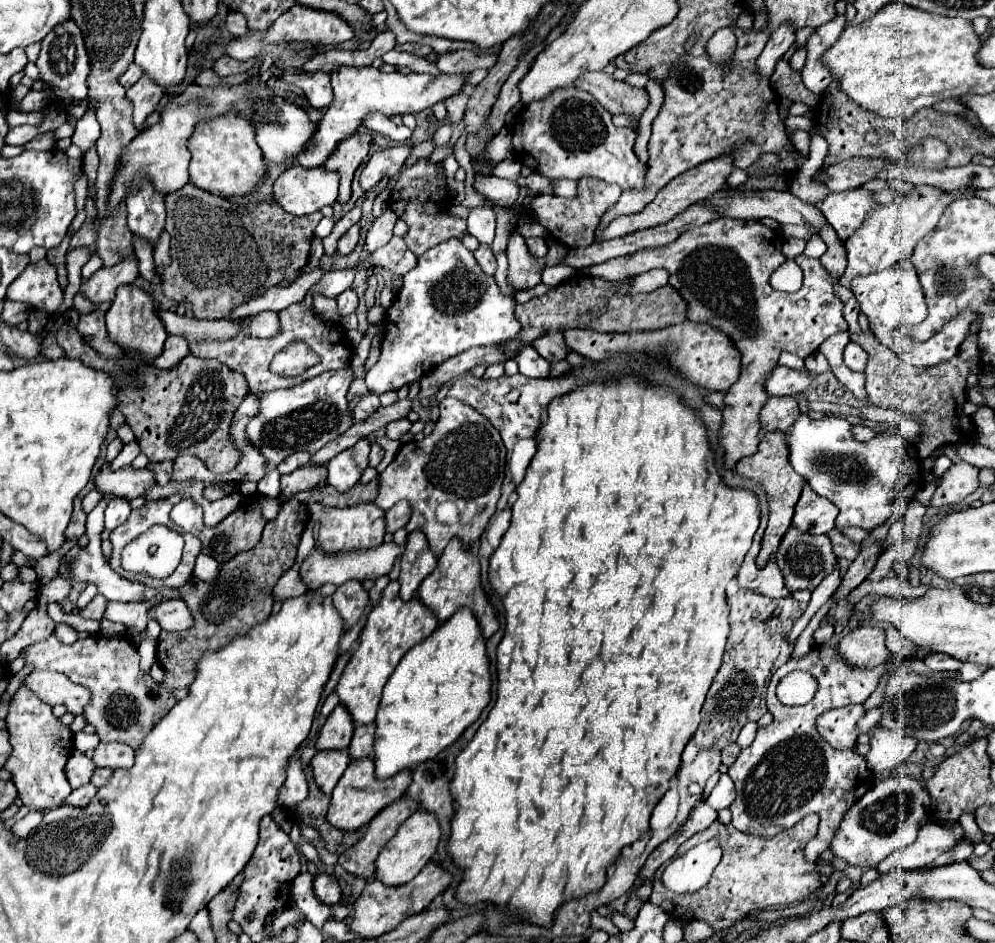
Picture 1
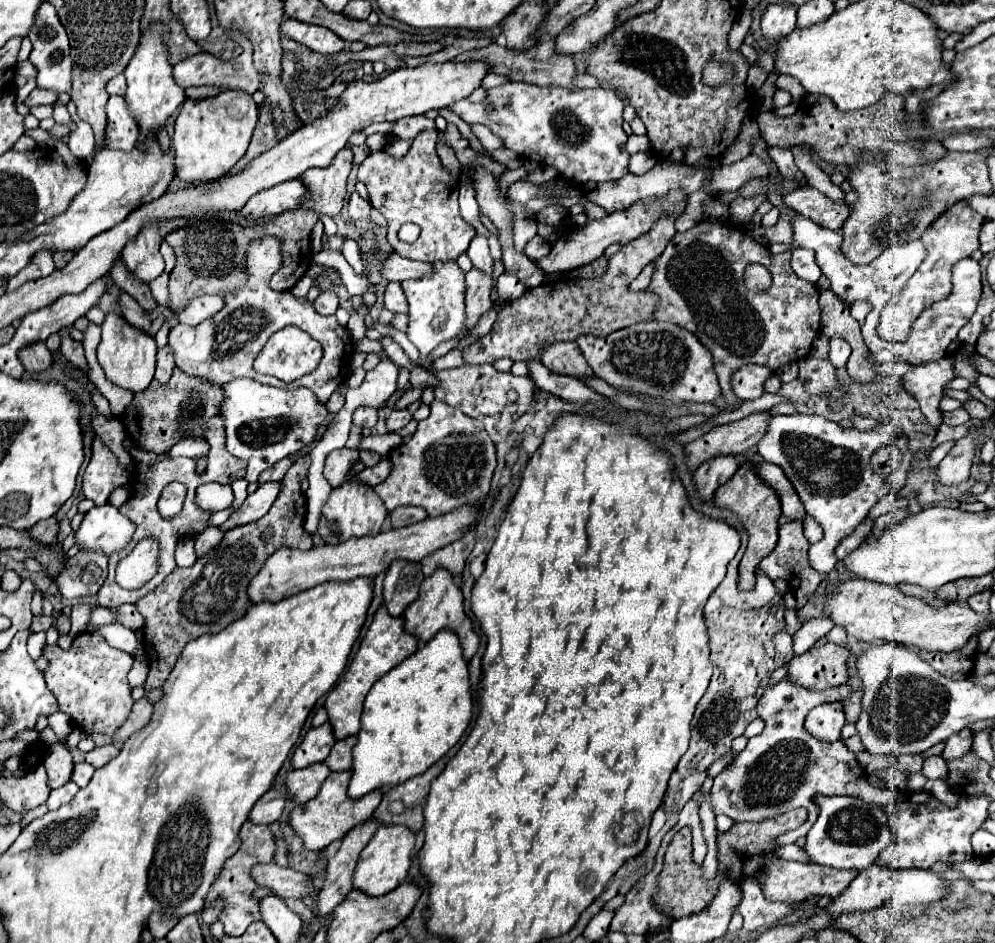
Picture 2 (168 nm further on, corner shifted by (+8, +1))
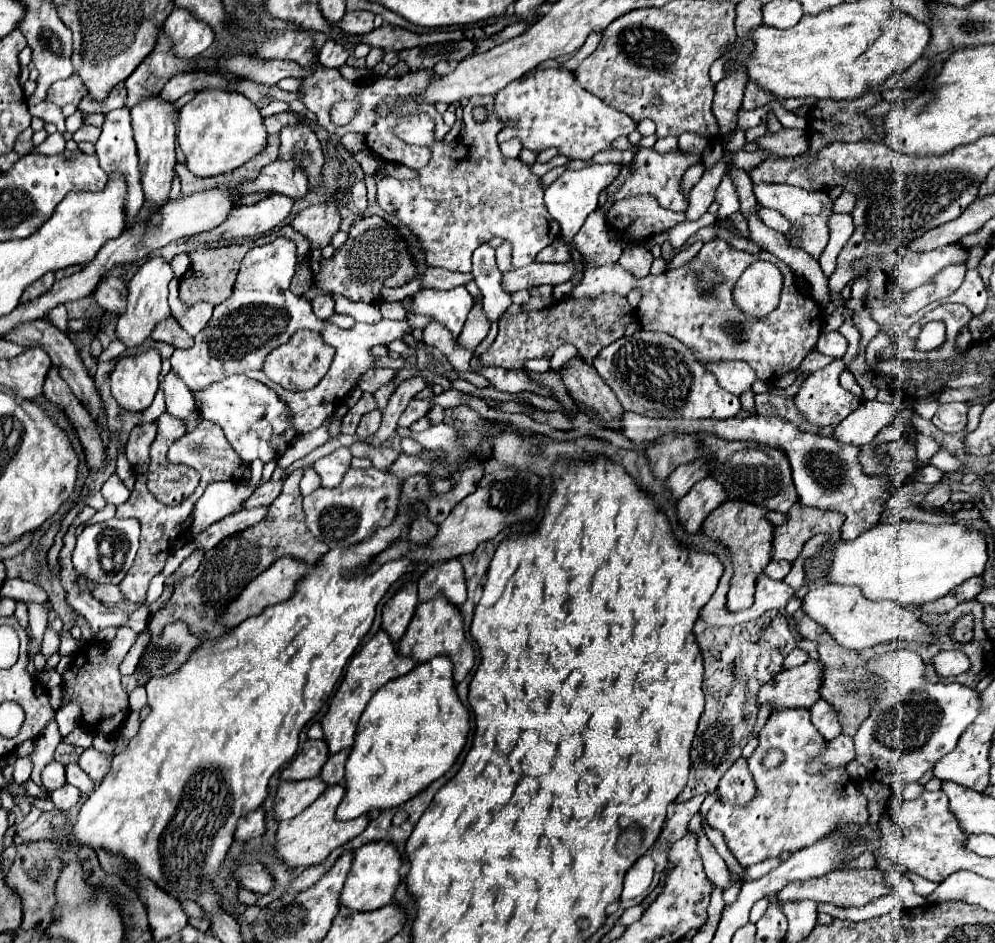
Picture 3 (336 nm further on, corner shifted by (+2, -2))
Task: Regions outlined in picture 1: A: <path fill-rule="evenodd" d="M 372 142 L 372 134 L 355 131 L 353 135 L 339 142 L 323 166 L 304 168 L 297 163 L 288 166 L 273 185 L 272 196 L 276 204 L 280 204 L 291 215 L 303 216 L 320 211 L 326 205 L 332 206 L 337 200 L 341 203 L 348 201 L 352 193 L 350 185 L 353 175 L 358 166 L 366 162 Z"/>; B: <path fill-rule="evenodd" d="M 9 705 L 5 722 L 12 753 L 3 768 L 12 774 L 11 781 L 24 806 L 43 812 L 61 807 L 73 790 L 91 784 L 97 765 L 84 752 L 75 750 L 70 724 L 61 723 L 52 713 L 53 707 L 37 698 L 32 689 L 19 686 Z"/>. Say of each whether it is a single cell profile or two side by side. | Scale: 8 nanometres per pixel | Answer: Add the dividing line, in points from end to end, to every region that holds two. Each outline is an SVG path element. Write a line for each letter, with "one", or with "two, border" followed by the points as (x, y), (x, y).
A: two, border (323, 165), (325, 168), (332, 169), (338, 176), (337, 199)
B: two, border (75, 750), (67, 758), (64, 769), (68, 784), (72, 790)

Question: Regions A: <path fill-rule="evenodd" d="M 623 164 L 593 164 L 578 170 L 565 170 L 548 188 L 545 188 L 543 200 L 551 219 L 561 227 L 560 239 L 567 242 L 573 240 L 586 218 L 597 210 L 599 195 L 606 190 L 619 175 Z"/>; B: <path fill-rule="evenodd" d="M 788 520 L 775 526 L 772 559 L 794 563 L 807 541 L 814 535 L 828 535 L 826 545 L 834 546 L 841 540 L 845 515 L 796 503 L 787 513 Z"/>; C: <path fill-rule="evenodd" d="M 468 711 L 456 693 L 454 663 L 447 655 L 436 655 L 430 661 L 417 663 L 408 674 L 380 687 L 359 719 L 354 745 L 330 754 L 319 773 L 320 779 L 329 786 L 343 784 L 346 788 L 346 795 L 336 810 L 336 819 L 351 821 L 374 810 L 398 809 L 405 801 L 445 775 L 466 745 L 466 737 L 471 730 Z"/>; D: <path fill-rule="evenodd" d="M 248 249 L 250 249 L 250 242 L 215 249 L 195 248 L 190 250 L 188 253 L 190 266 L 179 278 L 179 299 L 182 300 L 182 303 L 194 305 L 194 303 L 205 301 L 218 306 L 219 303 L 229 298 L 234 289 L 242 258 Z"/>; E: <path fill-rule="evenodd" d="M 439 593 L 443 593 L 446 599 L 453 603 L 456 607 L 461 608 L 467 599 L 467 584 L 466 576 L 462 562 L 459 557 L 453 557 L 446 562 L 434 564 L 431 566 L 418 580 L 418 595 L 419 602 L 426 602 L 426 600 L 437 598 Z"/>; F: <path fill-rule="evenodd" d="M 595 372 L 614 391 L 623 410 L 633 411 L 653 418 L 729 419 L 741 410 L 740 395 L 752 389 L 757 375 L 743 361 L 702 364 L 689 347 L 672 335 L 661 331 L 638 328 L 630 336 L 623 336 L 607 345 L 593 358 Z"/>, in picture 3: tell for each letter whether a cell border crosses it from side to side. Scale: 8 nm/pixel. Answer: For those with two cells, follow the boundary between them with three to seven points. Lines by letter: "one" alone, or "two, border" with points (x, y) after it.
A: one
B: one
C: two, border (351, 748), (345, 761), (344, 784)
D: one
E: one
F: two, border (703, 365), (714, 375), (714, 378), (723, 388), (738, 397)

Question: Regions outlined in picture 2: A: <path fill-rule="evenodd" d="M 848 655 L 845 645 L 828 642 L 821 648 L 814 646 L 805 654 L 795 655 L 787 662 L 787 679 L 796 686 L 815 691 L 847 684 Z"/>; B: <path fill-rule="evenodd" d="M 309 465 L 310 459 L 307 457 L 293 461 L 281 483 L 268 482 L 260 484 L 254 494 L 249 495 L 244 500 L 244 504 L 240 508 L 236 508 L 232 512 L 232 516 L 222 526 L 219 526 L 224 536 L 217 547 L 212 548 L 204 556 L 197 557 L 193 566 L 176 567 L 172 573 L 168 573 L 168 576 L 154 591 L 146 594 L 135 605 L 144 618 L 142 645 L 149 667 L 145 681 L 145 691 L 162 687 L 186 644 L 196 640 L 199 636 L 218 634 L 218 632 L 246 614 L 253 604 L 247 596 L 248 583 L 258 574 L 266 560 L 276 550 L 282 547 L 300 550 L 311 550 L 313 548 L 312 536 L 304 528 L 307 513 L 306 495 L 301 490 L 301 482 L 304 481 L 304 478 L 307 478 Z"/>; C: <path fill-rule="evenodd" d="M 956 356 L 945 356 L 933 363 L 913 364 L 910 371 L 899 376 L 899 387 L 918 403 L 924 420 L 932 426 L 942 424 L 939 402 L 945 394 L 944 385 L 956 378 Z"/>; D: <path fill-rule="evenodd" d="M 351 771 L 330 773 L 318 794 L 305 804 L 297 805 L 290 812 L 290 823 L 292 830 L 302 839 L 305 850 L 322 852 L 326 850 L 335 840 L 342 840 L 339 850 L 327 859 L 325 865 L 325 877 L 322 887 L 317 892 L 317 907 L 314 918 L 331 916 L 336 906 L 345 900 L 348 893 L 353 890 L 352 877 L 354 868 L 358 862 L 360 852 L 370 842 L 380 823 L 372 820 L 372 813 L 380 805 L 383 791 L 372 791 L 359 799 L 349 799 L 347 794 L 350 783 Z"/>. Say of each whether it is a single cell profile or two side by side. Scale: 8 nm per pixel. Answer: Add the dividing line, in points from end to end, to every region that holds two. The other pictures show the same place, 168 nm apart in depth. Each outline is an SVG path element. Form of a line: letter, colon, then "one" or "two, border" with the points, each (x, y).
A: one
B: two, border (281, 483), (276, 497), (262, 517), (231, 527), (224, 533)
C: one
D: two, border (370, 819), (366, 819), (352, 827), (342, 839)

